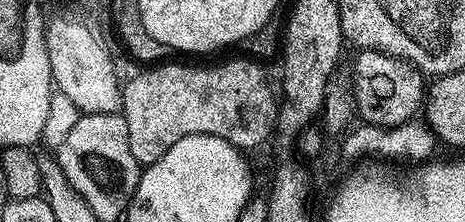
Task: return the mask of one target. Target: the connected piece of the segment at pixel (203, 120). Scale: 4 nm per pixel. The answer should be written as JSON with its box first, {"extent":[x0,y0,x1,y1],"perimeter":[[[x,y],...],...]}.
{"extent":[121,58,277,166],"perimeter":[[[251,58],[243,60],[227,60],[224,64],[215,64],[212,68],[198,68],[195,64],[171,64],[160,62],[154,66],[144,67],[131,81],[122,85],[123,106],[121,114],[125,118],[125,126],[129,126],[129,150],[133,150],[133,158],[141,166],[157,162],[181,138],[189,138],[193,134],[209,134],[217,138],[225,138],[234,148],[248,150],[263,144],[267,135],[273,132],[277,124],[277,100],[271,93],[271,84],[263,73],[264,66]]]}

